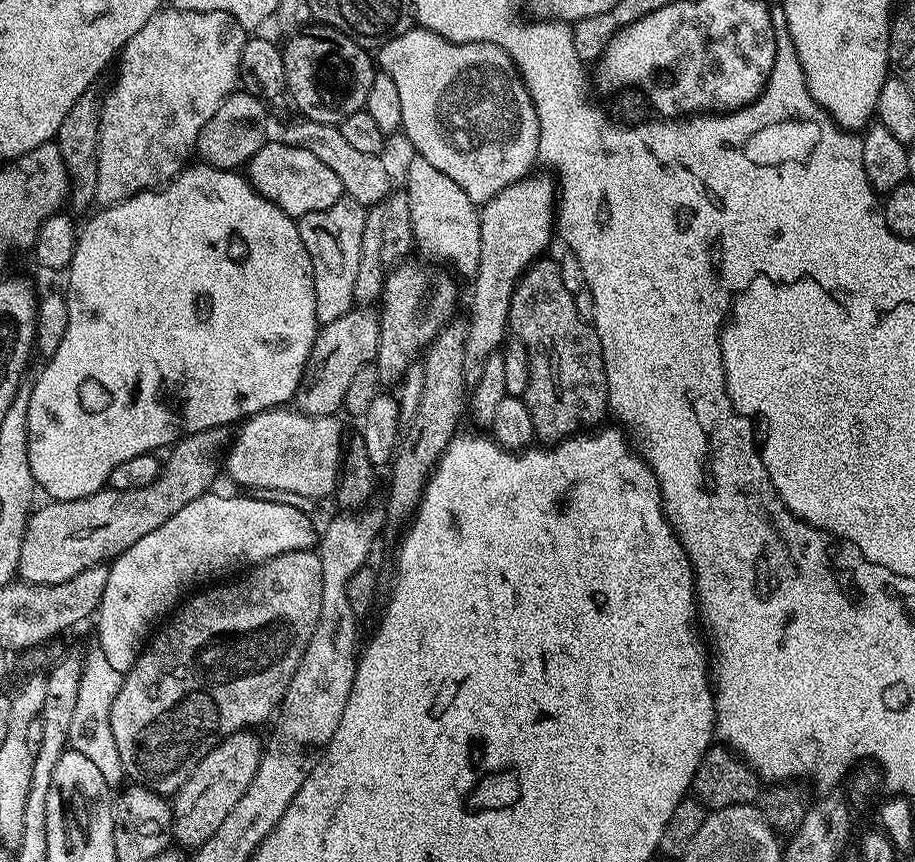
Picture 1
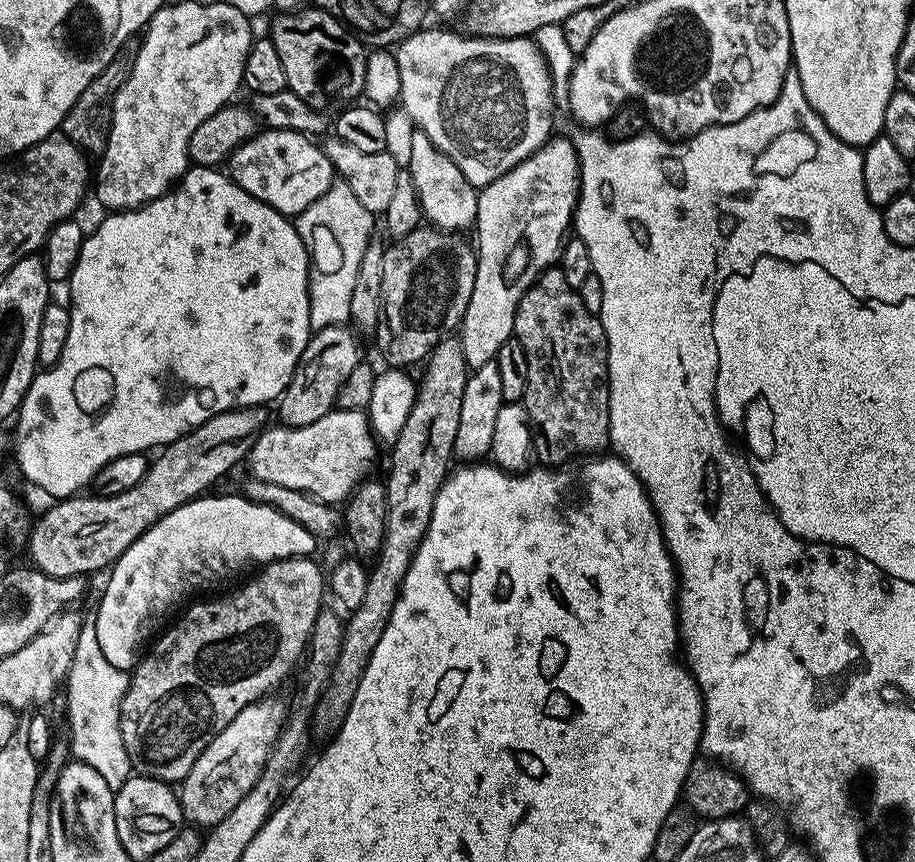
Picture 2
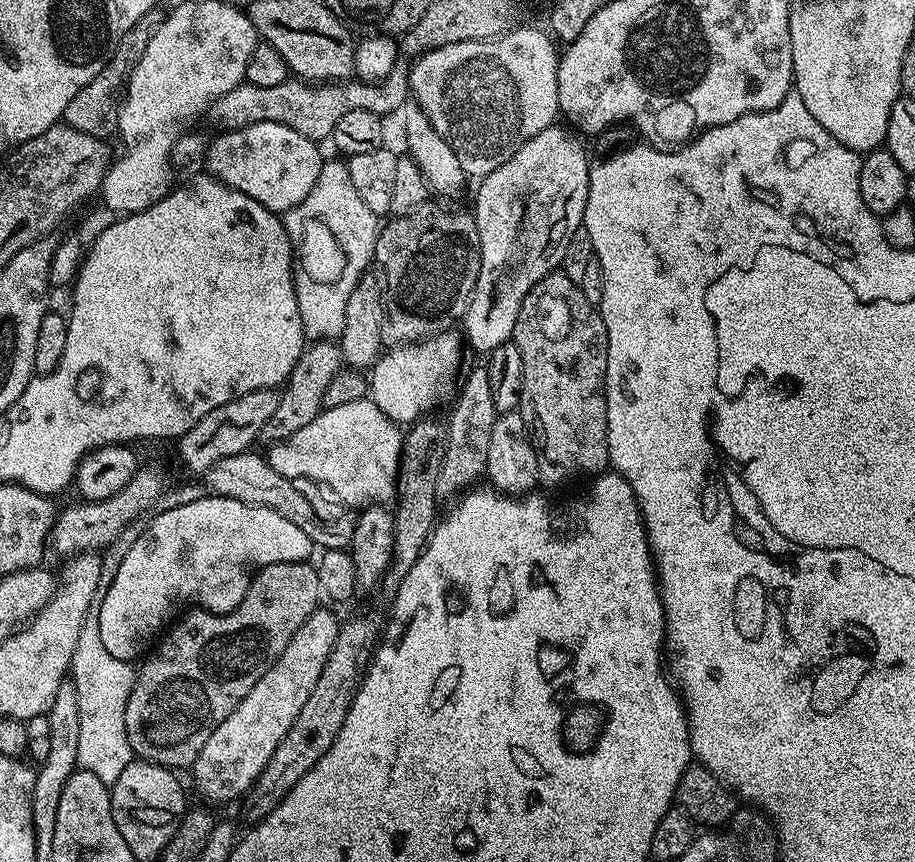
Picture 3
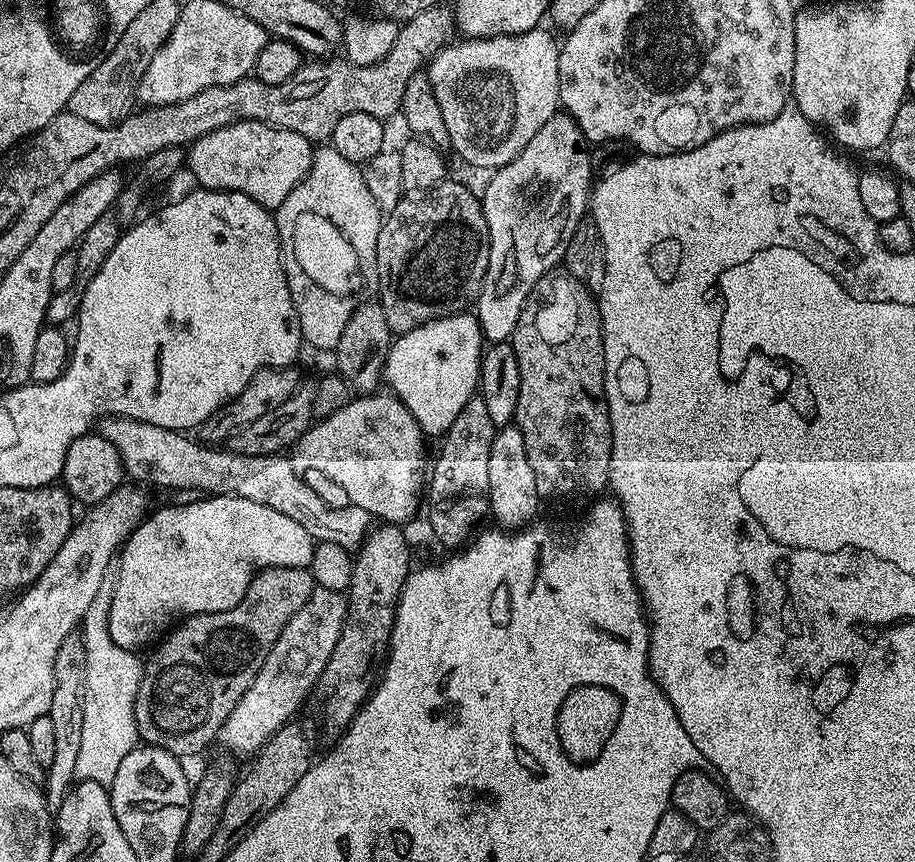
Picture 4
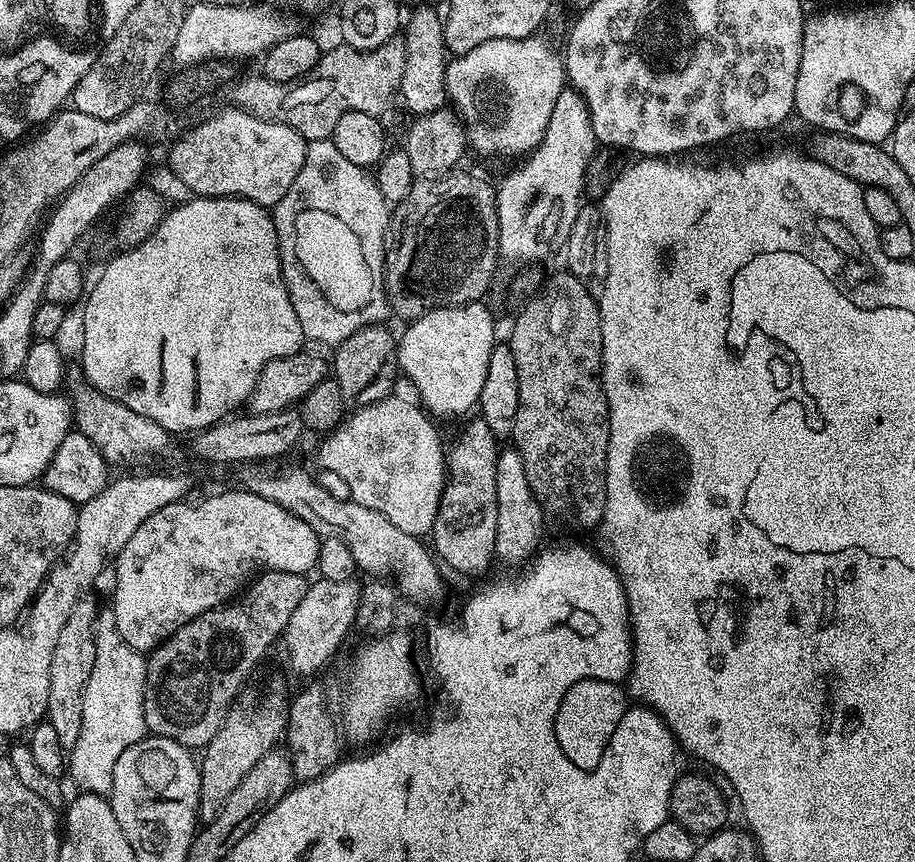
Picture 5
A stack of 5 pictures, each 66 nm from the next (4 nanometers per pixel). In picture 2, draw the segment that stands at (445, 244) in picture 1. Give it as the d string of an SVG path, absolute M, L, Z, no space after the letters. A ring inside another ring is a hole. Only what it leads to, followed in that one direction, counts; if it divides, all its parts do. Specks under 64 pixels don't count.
M416 130L413 133L408 140L406 171L414 182L423 219L441 232L460 234L465 231L463 228L471 229L476 223L478 210L477 189L470 182L466 182L458 166L454 166L454 162L450 162L447 155L437 151L424 132Z

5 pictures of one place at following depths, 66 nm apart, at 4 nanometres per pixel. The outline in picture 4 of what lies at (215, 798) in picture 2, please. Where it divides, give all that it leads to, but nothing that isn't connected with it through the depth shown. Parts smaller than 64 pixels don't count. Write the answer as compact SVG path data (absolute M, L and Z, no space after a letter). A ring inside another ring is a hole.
M313 587L307 602L282 626L282 634L278 634L278 642L274 642L270 654L266 654L266 662L262 662L254 682L221 726L218 744L251 757L283 724L295 717L292 715L314 692L330 654L334 654L347 613L345 593Z

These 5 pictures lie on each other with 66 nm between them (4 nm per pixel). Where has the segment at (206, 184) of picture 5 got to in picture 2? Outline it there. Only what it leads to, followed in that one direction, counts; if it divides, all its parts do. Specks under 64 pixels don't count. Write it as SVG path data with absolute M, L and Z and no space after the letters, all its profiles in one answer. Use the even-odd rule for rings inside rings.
M265 127L234 149L226 161L227 175L258 202L266 202L266 206L289 218L298 217L334 183L330 158L312 140L303 132Z

